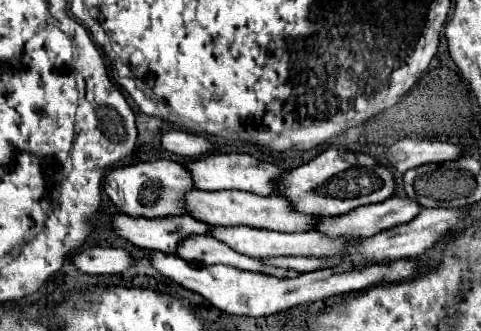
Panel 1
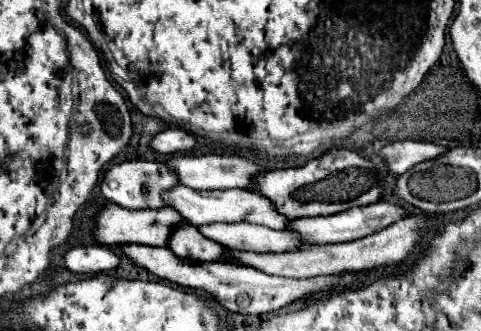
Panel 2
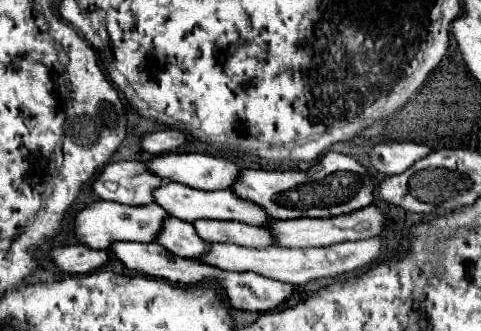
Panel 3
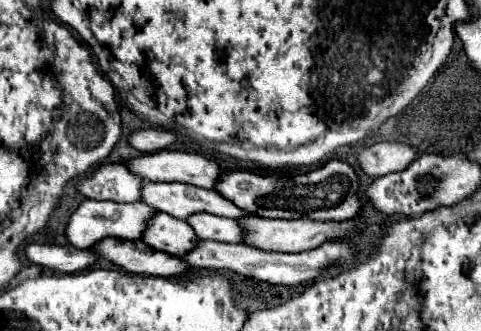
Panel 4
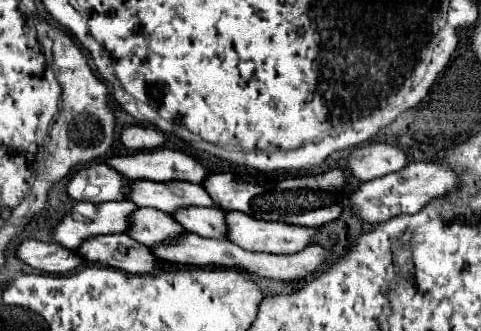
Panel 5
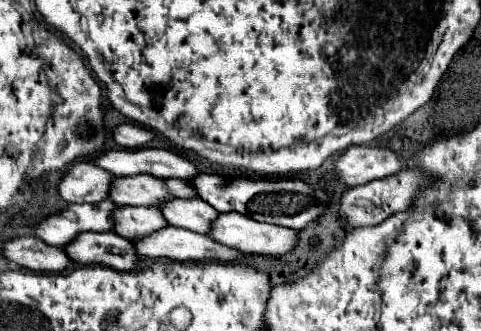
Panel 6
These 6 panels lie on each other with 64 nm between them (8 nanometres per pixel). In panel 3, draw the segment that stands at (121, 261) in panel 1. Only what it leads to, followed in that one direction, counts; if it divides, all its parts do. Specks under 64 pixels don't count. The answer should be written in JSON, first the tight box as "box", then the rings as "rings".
{"box":[50,246,110,274],"rings":[[[88,246],[54,248],[50,258],[68,274],[88,274],[110,262],[110,254],[106,250],[94,250]]]}

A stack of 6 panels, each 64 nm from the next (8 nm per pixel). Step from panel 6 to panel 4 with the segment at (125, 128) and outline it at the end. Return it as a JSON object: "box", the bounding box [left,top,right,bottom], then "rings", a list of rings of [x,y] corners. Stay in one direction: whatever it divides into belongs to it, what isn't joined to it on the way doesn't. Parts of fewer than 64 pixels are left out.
{"box":[130,130,178,154],"rings":[[[138,130],[130,136],[130,146],[134,146],[144,154],[152,154],[168,148],[176,140],[178,136],[170,130]]]}

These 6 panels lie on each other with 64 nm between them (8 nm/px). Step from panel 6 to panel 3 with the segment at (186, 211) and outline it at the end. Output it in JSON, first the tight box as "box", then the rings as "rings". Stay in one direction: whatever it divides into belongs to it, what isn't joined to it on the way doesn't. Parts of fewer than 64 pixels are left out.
{"box":[194,220,278,248],"rings":[[[198,220],[194,224],[198,236],[208,242],[230,242],[246,248],[274,248],[278,246],[276,236],[262,226],[250,226],[244,222],[220,222],[220,220]]]}

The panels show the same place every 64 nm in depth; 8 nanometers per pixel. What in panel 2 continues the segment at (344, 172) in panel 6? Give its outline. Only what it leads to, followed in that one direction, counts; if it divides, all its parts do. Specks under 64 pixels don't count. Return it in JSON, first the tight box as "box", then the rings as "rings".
{"box":[380,140,450,174],"rings":[[[398,140],[380,150],[380,156],[388,162],[390,170],[394,174],[404,174],[412,166],[426,162],[426,160],[436,160],[438,156],[446,154],[450,148],[440,146],[434,142],[424,142],[424,140]]]}

